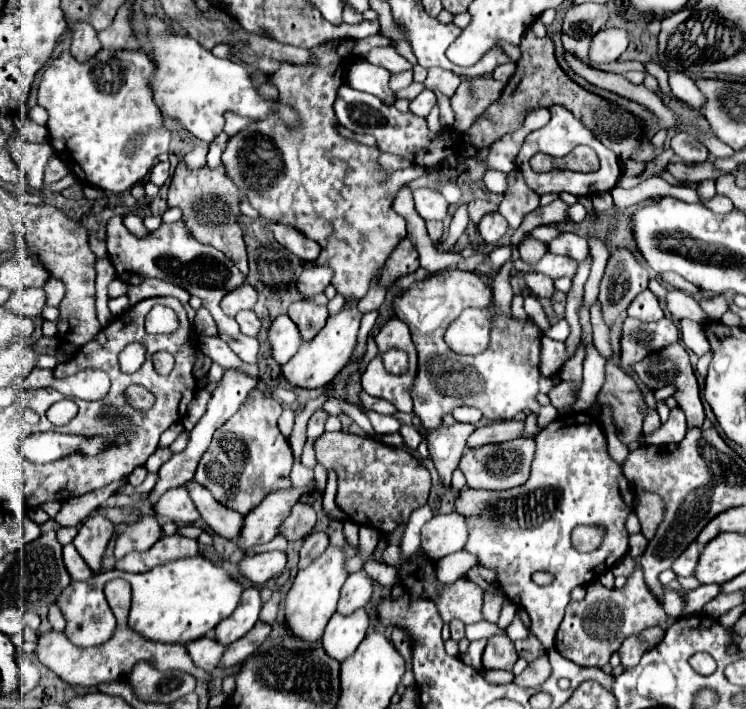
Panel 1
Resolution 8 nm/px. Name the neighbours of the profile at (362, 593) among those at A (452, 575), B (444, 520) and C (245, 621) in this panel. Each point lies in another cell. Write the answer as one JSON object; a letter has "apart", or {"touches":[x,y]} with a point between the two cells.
{"A":"apart","B":"apart","C":"apart"}

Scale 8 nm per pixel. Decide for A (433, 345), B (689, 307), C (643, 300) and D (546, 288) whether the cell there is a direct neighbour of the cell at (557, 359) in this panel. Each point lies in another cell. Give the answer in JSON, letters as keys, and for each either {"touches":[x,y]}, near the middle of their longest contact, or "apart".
{"A":{"touches":[540,355]},"B":"apart","C":"apart","D":"apart"}

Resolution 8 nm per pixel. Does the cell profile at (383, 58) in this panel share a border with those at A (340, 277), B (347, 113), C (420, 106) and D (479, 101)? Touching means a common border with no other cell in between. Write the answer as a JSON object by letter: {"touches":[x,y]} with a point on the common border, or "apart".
{"A":{"touches":[395,49]},"B":"apart","C":"apart","D":"apart"}

